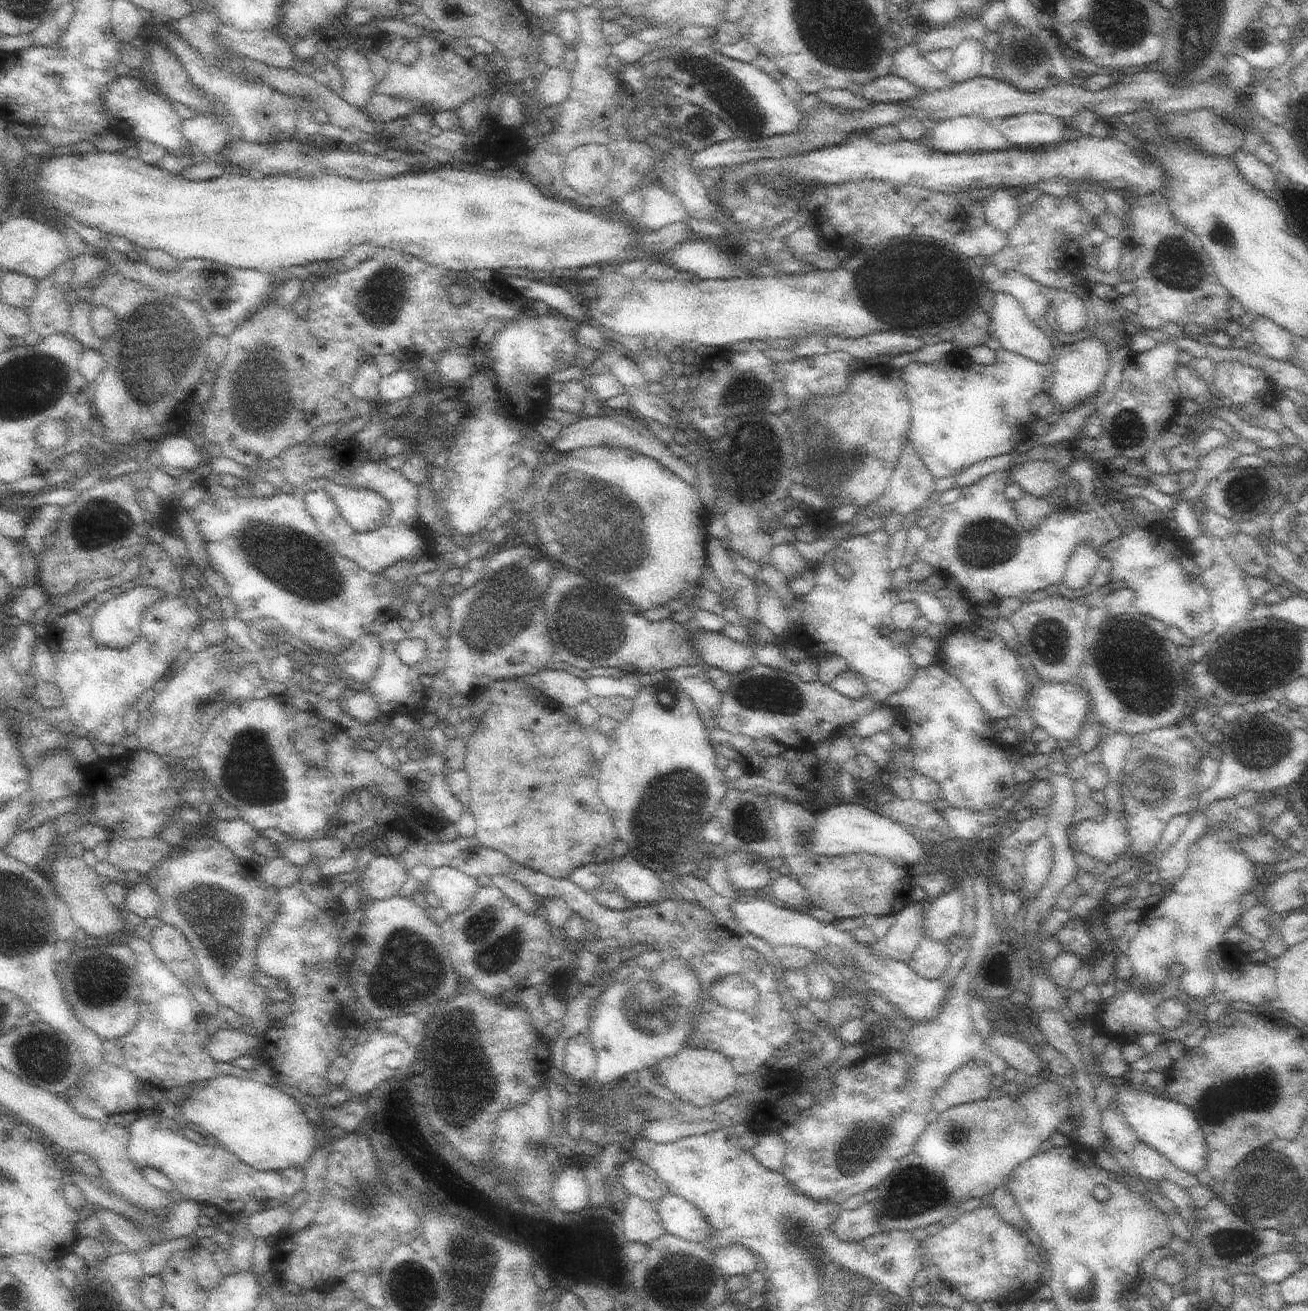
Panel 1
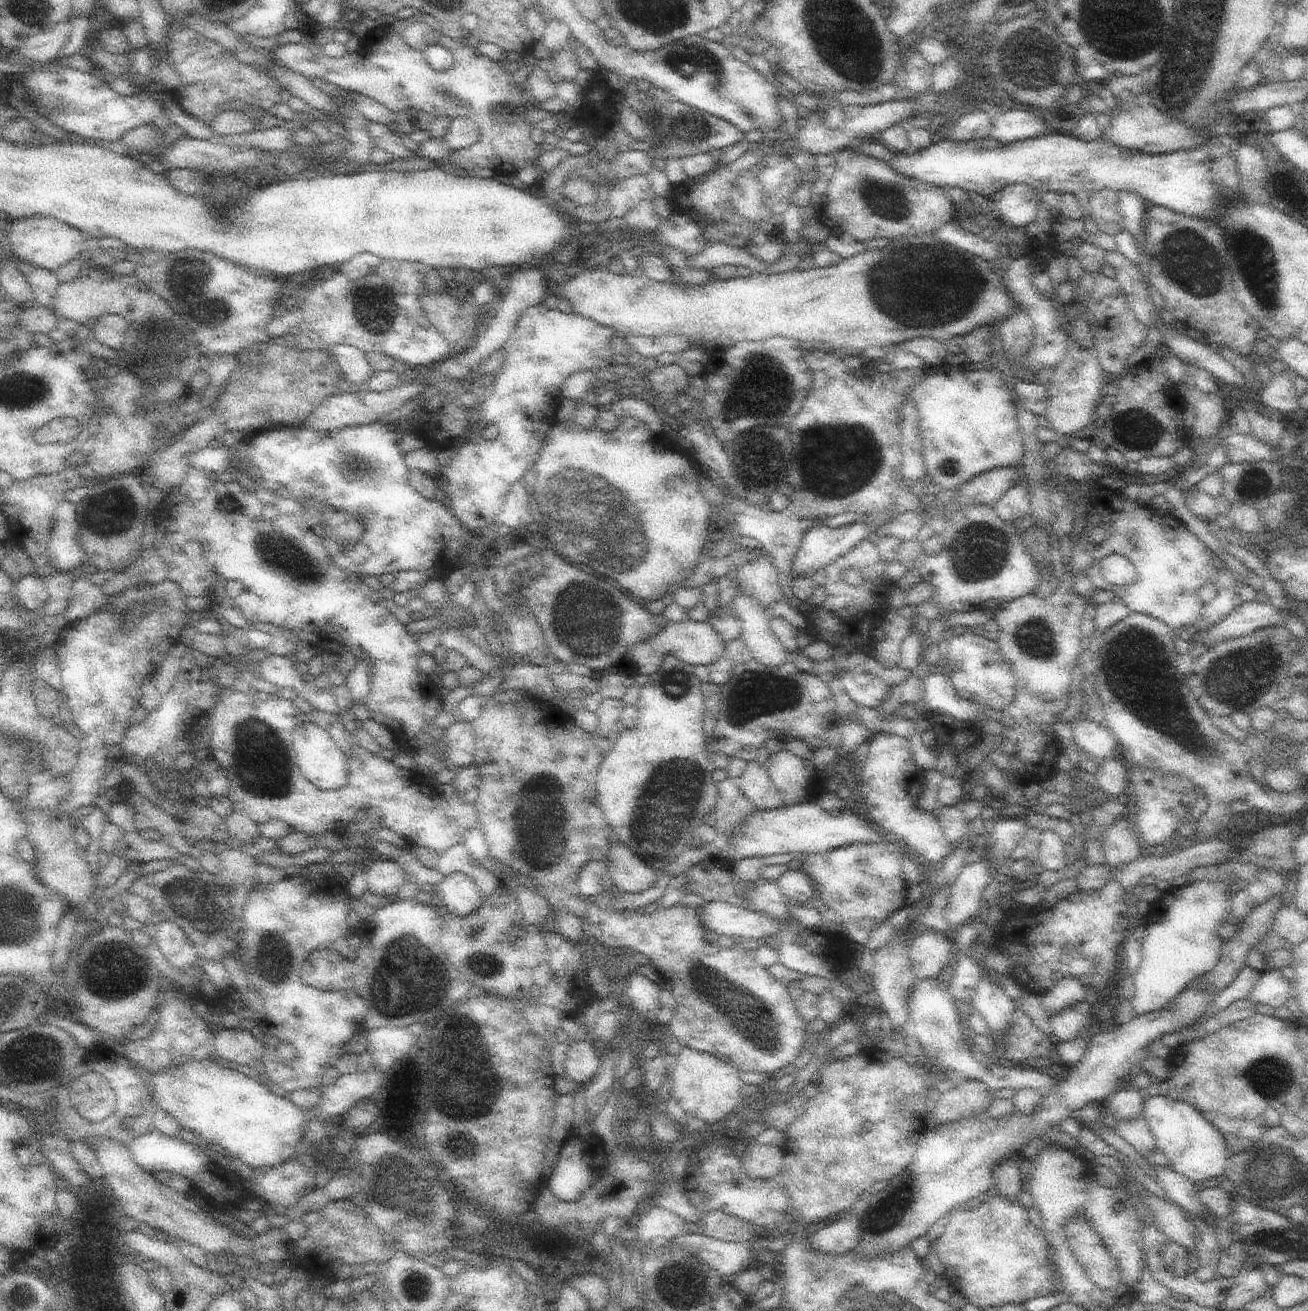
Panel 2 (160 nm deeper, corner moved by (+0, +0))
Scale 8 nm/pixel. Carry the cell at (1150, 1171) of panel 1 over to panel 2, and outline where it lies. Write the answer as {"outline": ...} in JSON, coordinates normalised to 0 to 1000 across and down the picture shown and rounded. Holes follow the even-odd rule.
{"outline":[[[870,851],[867,856],[864,854],[856,854],[856,857],[851,857],[854,865],[865,874],[875,884],[879,886],[881,880],[885,877],[878,856],[875,856],[875,851]]]}

